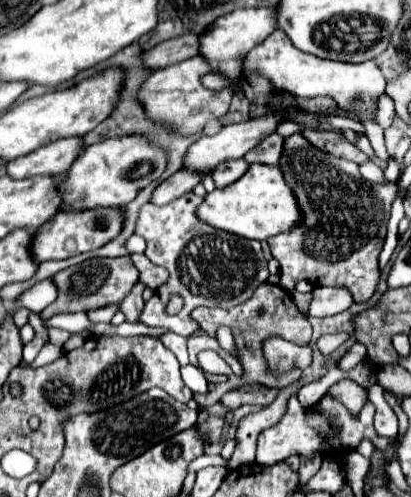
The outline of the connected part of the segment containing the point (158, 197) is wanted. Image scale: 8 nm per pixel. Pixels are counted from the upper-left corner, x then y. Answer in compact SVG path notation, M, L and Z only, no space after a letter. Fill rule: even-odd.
M180 169L178 173L174 173L172 177L164 179L154 191L152 191L152 197L150 197L150 203L152 205L166 205L178 197L182 197L184 193L192 191L196 183L202 181L202 175L200 173L192 173L192 171L186 171L186 169Z

